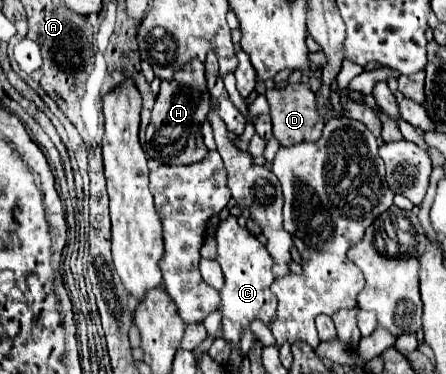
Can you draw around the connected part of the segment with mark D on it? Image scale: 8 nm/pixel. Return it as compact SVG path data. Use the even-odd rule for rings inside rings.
M293 83L287 85L285 89L267 89L267 101L271 107L271 119L273 119L273 135L283 147L291 147L295 143L305 143L305 141L315 141L321 137L325 119L315 113L315 93L305 85L305 83Z

